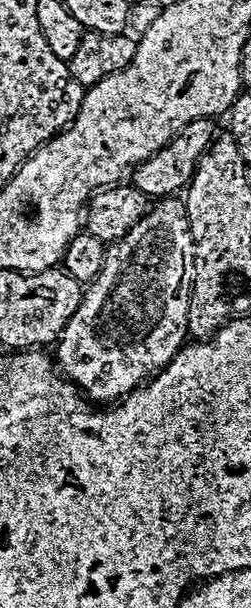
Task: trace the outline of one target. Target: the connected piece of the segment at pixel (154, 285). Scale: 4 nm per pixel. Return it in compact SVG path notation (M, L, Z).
M163 196L123 238L109 243L98 275L85 283L76 312L64 324L57 340L56 366L94 404L114 404L164 369L188 338L190 285L194 279L194 245L186 203L178 196Z

